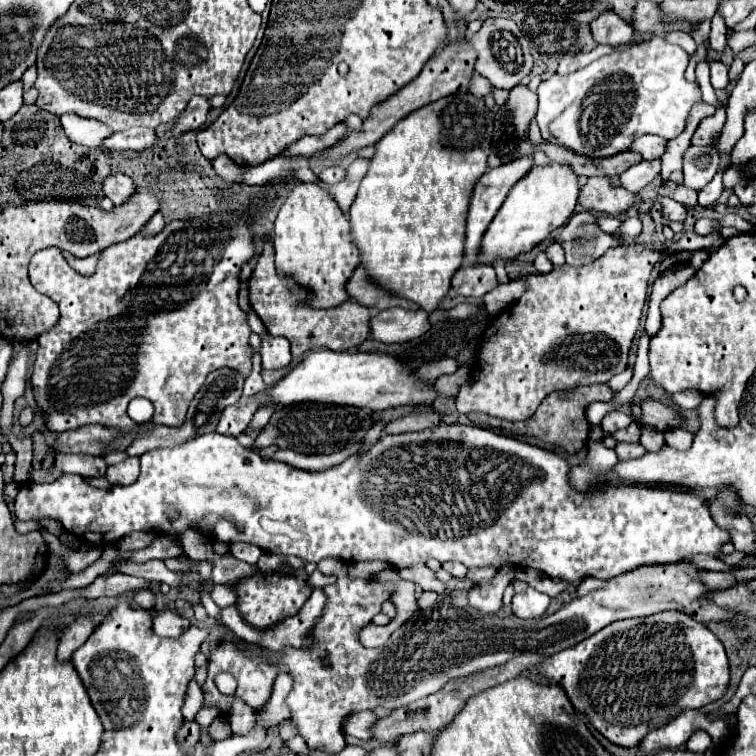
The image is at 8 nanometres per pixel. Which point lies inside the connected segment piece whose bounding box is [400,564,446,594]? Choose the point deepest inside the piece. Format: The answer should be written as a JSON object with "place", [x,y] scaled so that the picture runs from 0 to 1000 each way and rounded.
{"place":[561,763]}

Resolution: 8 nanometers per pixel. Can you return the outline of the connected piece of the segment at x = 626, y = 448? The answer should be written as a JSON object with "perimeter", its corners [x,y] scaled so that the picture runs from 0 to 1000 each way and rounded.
{"perimeter":[[[817,585],[815,590],[815,601],[817,608],[836,608],[836,606],[847,606],[849,603],[849,587],[844,585]]]}

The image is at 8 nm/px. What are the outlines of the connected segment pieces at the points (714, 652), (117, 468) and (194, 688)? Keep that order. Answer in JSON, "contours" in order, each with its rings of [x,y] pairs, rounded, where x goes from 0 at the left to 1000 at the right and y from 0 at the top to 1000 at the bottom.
{"contours":[[[[870,810],[852,817],[820,820],[796,831],[762,854],[717,873],[714,889],[722,899],[738,902],[759,937],[783,955],[807,981],[817,987],[841,987],[857,968],[884,958],[913,937],[929,937],[950,926],[963,907],[963,870],[955,849],[929,825],[905,810]]],[[[169,603],[164,611],[156,611],[151,616],[143,616],[140,622],[140,632],[146,635],[146,640],[161,640],[169,643],[175,640],[185,627],[185,608],[177,603]]],[[[251,902],[249,918],[246,918],[246,929],[243,929],[243,937],[241,937],[241,944],[246,947],[246,952],[254,952],[267,934],[270,934],[267,910],[259,902]]]]}

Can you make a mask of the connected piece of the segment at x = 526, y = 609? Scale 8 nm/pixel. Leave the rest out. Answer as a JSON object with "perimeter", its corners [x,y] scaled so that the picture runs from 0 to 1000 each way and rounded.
{"perimeter":[[[698,778],[696,783],[690,786],[683,786],[680,794],[677,794],[677,810],[685,815],[685,817],[693,817],[693,820],[704,820],[704,817],[714,817],[722,804],[728,799],[728,791],[706,778]]]}

